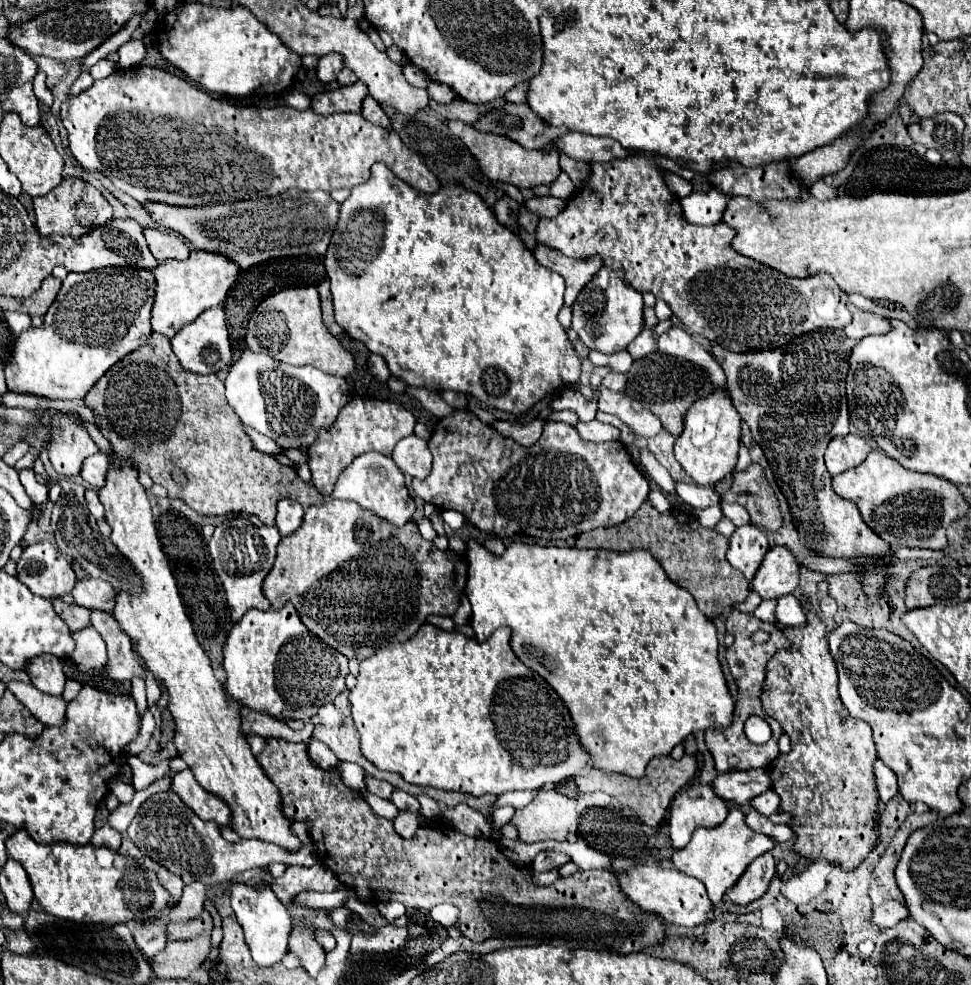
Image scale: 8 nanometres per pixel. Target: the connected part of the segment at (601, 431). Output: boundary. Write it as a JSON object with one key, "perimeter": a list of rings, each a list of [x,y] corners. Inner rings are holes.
{"perimeter":[[[578,421],[574,429],[584,441],[618,441],[618,429],[600,421],[590,421],[590,423]]]}

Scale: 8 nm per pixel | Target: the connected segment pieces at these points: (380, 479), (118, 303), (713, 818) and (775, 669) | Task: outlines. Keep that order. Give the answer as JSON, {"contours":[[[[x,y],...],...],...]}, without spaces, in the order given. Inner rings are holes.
{"contours":[[[[374,451],[366,453],[366,455],[360,455],[358,459],[354,459],[350,463],[350,467],[346,467],[346,471],[342,471],[342,475],[338,477],[330,497],[344,499],[344,501],[354,501],[362,509],[368,509],[368,511],[376,513],[378,517],[382,517],[382,519],[390,521],[392,525],[398,525],[398,527],[408,523],[412,519],[414,509],[416,509],[412,497],[408,495],[404,475],[396,467],[392,457],[386,457],[386,455],[374,453]]],[[[106,267],[90,273],[68,273],[54,303],[44,315],[40,329],[26,329],[14,341],[14,351],[6,363],[8,391],[28,393],[54,401],[84,399],[92,385],[124,355],[136,351],[150,337],[150,311],[154,303],[154,275],[136,267]]],[[[692,783],[686,791],[678,793],[670,807],[670,839],[672,849],[688,845],[694,829],[716,827],[728,815],[726,801],[718,799],[710,785]]],[[[808,597],[800,599],[802,603],[802,611],[806,611],[806,627],[784,627],[784,635],[790,639],[790,647],[786,651],[778,651],[770,663],[766,665],[766,679],[764,679],[764,687],[762,687],[762,709],[766,711],[766,715],[774,717],[782,729],[786,731],[786,735],[790,737],[790,753],[780,753],[766,769],[770,771],[770,779],[772,779],[772,791],[778,793],[780,797],[780,805],[778,805],[778,813],[790,813],[792,821],[788,823],[796,835],[796,843],[794,843],[794,851],[800,857],[806,857],[810,861],[818,861],[818,859],[826,859],[834,865],[838,865],[842,871],[852,871],[858,867],[858,863],[862,863],[862,859],[868,855],[870,847],[874,847],[874,827],[878,827],[878,815],[880,815],[880,795],[878,795],[878,785],[876,785],[876,775],[874,775],[874,761],[876,761],[876,747],[874,747],[874,739],[872,739],[872,731],[870,725],[854,719],[848,715],[844,703],[840,701],[838,695],[838,673],[836,673],[836,663],[830,655],[828,649],[828,639],[826,639],[826,625],[822,623],[822,619],[812,611],[812,605],[808,601]]]]}

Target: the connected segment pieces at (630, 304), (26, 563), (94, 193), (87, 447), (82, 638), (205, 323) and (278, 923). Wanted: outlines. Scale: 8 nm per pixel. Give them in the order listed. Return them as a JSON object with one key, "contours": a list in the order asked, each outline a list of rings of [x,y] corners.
{"contours":[[[[602,267],[578,295],[572,305],[572,329],[578,333],[580,341],[588,349],[596,349],[602,353],[616,353],[626,349],[644,327],[644,301],[642,293],[632,289],[622,273],[612,273],[608,267]]],[[[34,543],[18,561],[18,581],[40,597],[58,597],[74,589],[72,565],[50,543]]],[[[68,177],[48,195],[34,197],[34,215],[36,215],[36,227],[44,237],[52,233],[82,237],[94,231],[96,227],[108,223],[112,219],[112,207],[98,189],[94,189],[92,185],[88,185],[78,177]]],[[[72,415],[52,421],[52,439],[48,443],[48,457],[56,473],[62,477],[78,477],[86,457],[98,453],[96,443],[88,431]]],[[[92,625],[84,627],[80,631],[74,631],[72,635],[74,635],[74,641],[76,641],[74,651],[70,653],[72,663],[76,665],[76,669],[84,677],[98,675],[108,663],[104,639],[100,637],[100,633]]],[[[210,307],[204,311],[198,319],[188,323],[174,335],[172,341],[172,351],[178,357],[180,365],[186,371],[198,373],[198,375],[210,375],[216,373],[216,365],[230,365],[232,361],[232,347],[230,347],[230,335],[226,329],[226,315],[222,307]]],[[[244,883],[230,885],[230,901],[232,901],[232,909],[236,913],[236,919],[244,929],[252,959],[260,967],[272,967],[274,963],[278,963],[284,957],[284,953],[288,951],[290,931],[294,929],[286,907],[278,901],[278,897],[268,887],[256,891]]]]}

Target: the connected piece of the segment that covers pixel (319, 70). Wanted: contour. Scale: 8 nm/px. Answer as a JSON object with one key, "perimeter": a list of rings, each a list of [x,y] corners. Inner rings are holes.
{"perimeter":[[[330,53],[330,55],[324,55],[318,59],[318,65],[316,65],[316,77],[322,81],[322,83],[330,83],[330,81],[336,81],[336,75],[340,73],[342,69],[342,55],[338,53]]]}

